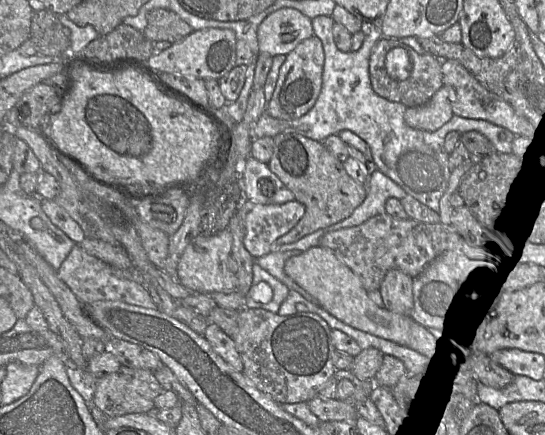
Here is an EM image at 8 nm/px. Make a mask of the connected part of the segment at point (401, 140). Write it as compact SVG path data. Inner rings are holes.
M317 16L311 21L314 36L321 40L325 55L322 89L318 99L309 112L294 120L273 118L265 112L250 130L253 141L266 136L275 137L283 132L297 132L307 138L323 142L331 135L339 135L343 130L350 130L370 146L373 161L380 172L398 184L407 195L436 212L454 169L450 167L449 154L444 150L445 136L449 132L466 133L475 130L489 139L495 152L515 153L515 134L483 119L453 115L435 131L409 127L404 120L407 107L380 97L371 86L369 57L374 45L383 37L379 27L367 28L365 40L358 51L344 53L335 45L332 33L335 22L331 16Z

